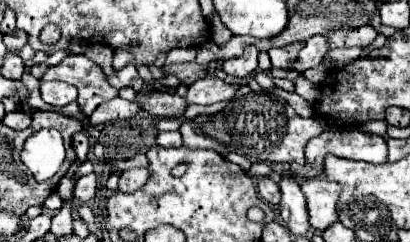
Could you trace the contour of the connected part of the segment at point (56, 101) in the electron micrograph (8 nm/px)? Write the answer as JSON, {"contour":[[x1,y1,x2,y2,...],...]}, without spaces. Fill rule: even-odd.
{"contour":[[42,81,40,85,42,99,52,107,66,107,70,101,76,101,76,89,62,81]]}

